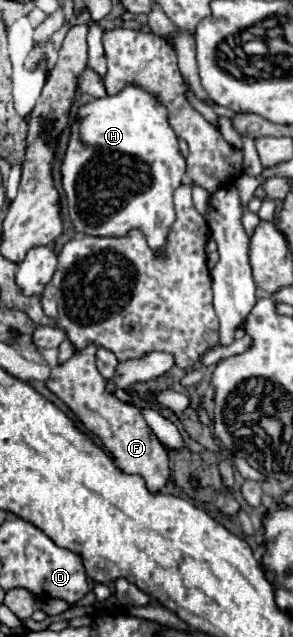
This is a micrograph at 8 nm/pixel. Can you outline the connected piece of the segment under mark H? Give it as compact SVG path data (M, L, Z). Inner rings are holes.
M128 84L114 96L82 104L78 114L86 114L78 120L78 138L84 148L66 148L60 162L62 188L74 230L98 238L124 238L130 230L140 230L148 246L154 252L160 252L166 244L170 226L174 224L172 194L182 184L186 172L186 158L182 156L178 136L168 122L166 106L144 88Z

